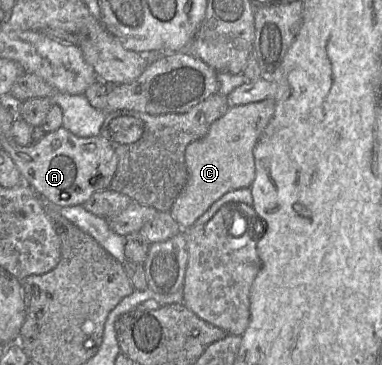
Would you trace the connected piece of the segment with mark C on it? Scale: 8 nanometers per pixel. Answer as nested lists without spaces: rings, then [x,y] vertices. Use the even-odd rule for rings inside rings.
[[[273,98],[230,106],[224,115],[210,125],[203,138],[187,146],[187,181],[169,211],[182,229],[193,226],[211,204],[225,193],[251,186],[255,179],[253,149],[274,111]]]

